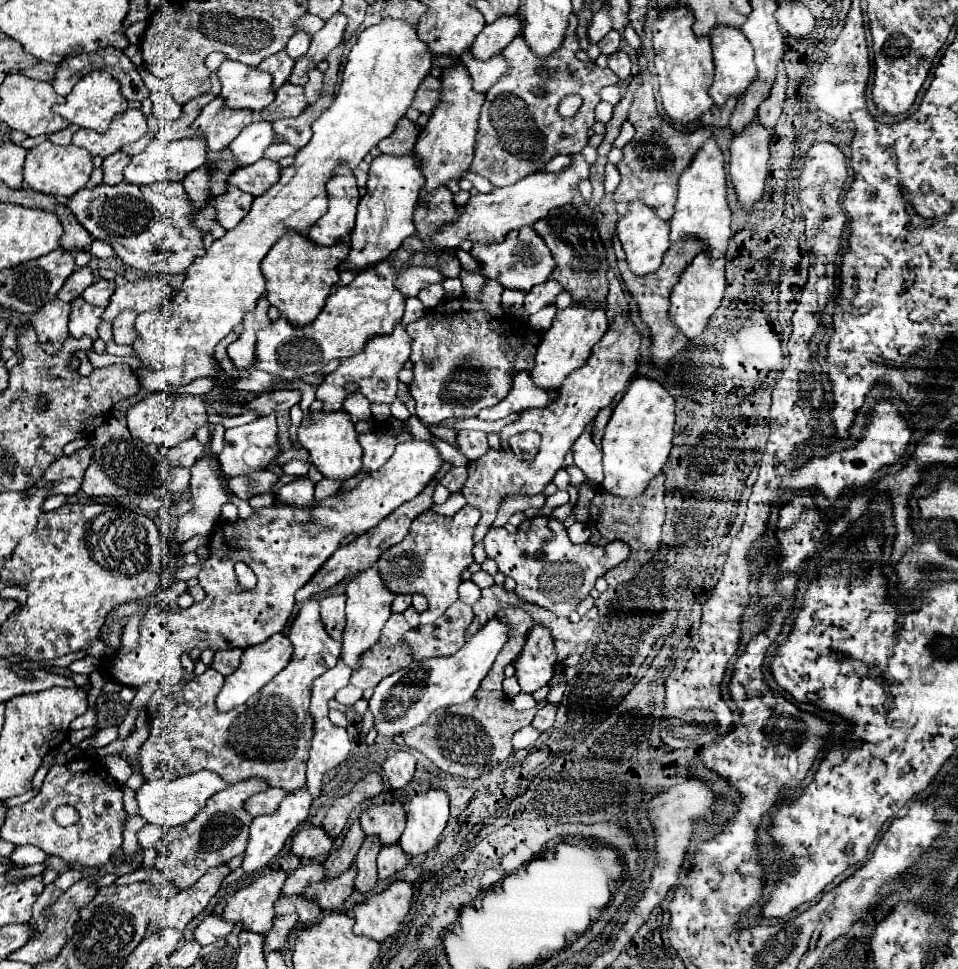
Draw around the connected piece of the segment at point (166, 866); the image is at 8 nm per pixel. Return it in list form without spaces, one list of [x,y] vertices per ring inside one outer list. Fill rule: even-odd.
[[[249,778],[247,782],[237,782],[227,786],[225,790],[213,794],[209,802],[195,814],[193,820],[189,820],[183,826],[169,828],[163,838],[157,842],[157,858],[155,866],[157,870],[171,880],[179,890],[191,888],[209,868],[227,864],[231,858],[241,854],[249,840],[249,824],[251,816],[243,810],[243,802],[257,794],[267,790],[269,784],[263,778]]]

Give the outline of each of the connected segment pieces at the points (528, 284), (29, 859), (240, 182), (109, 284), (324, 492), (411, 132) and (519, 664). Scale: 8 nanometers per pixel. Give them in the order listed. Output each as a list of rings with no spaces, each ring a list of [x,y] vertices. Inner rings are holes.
[[[523,226],[509,232],[501,244],[475,242],[471,248],[471,256],[479,262],[481,274],[485,278],[493,278],[501,282],[505,288],[521,290],[521,292],[529,292],[533,286],[549,280],[555,266],[553,256],[549,254],[549,248],[545,246],[545,242],[541,242],[541,236],[531,226]]]
[[[17,846],[13,852],[11,852],[11,860],[17,862],[17,864],[37,864],[37,862],[43,862],[45,860],[45,854],[43,852],[35,852],[37,848],[35,846]]]
[[[261,158],[247,168],[235,170],[233,176],[229,176],[229,184],[239,186],[241,190],[253,196],[261,196],[277,182],[277,178],[279,178],[279,164]]]
[[[97,278],[89,288],[85,288],[83,292],[83,300],[93,304],[93,306],[107,306],[111,294],[115,292],[115,282],[113,280],[105,280],[105,278]]]
[[[323,478],[323,480],[317,482],[317,486],[315,486],[315,500],[319,502],[319,500],[331,496],[331,494],[337,494],[343,484],[345,484],[345,482],[329,482],[329,478]]]
[[[401,118],[401,122],[397,124],[397,130],[393,130],[391,136],[379,142],[379,150],[383,154],[393,154],[393,156],[409,154],[413,152],[417,136],[419,136],[417,126],[409,118]]]
[[[535,624],[525,642],[525,648],[513,662],[521,692],[533,694],[541,686],[545,686],[553,676],[555,658],[557,652],[551,630],[543,624]]]

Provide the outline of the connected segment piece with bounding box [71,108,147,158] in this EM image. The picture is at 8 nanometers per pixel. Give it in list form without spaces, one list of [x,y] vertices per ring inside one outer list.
[[[129,108],[125,114],[117,116],[109,130],[99,134],[89,128],[79,128],[73,134],[73,144],[79,148],[85,148],[91,156],[101,156],[107,158],[109,154],[121,150],[123,144],[139,140],[147,132],[147,120],[141,110]]]

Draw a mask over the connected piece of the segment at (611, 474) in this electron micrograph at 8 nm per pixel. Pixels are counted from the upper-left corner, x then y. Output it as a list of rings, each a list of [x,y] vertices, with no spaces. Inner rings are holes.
[[[635,376],[625,390],[603,436],[603,490],[621,498],[641,496],[647,482],[661,472],[671,452],[671,438],[675,426],[675,400],[657,382],[647,376]]]

